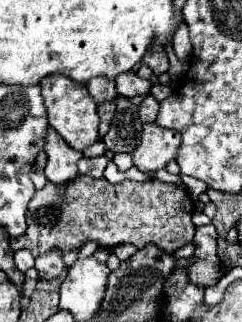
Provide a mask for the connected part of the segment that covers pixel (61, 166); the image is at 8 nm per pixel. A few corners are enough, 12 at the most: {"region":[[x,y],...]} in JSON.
{"region":[[55,130],[45,134],[45,176],[67,184],[77,174],[81,152],[71,150]]}

